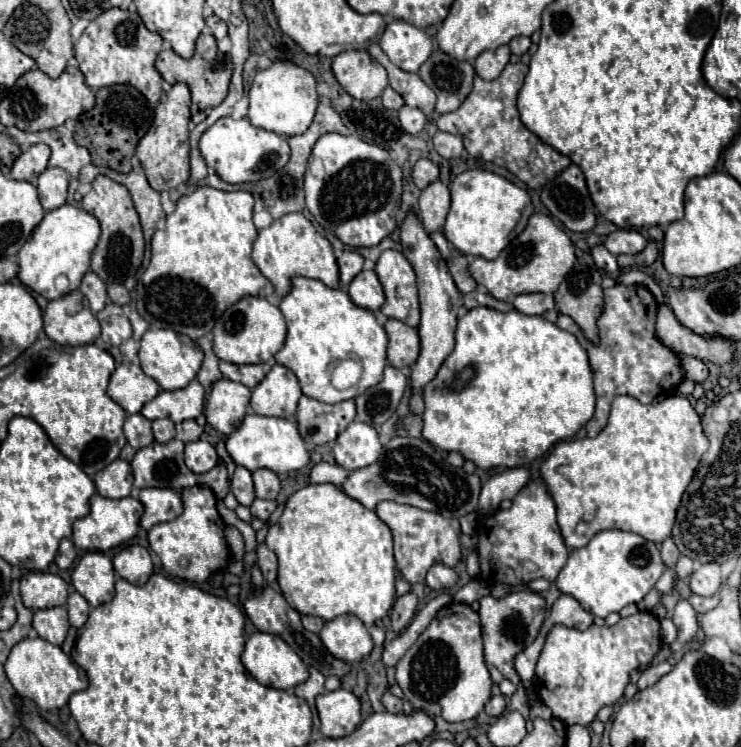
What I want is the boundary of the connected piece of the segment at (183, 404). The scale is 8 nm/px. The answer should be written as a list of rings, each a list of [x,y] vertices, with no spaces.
[[[194,379],[186,387],[176,389],[176,391],[160,391],[150,403],[142,407],[142,415],[150,421],[168,417],[174,423],[186,421],[186,419],[196,419],[204,411],[204,397],[206,391],[204,387]]]

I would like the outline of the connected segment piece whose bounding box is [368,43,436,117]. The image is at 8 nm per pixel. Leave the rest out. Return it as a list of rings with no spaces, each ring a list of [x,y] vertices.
[[[372,43],[368,47],[368,53],[384,65],[388,74],[388,81],[390,87],[394,91],[398,91],[406,105],[410,107],[416,107],[420,111],[426,113],[426,117],[430,117],[430,113],[434,113],[434,105],[436,105],[436,95],[434,91],[420,79],[418,73],[408,73],[396,67],[394,63],[390,63],[390,59],[386,57],[386,53],[378,47],[378,43]]]

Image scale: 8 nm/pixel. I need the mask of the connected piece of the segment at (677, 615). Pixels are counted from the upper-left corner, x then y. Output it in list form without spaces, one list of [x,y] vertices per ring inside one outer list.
[[[678,601],[676,609],[674,609],[674,617],[672,617],[674,625],[678,627],[678,637],[672,643],[672,647],[676,649],[684,649],[686,643],[690,643],[696,637],[698,631],[698,619],[696,619],[696,611],[692,609],[692,605],[688,601]]]

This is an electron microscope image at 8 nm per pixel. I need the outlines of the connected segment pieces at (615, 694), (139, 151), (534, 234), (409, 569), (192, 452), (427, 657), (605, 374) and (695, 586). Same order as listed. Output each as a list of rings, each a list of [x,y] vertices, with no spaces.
[[[640,611],[636,615],[624,617],[612,627],[590,625],[588,629],[578,631],[578,629],[554,625],[546,637],[544,649],[542,649],[540,659],[536,663],[540,697],[552,709],[552,715],[556,719],[560,719],[562,723],[566,723],[566,725],[590,725],[602,707],[614,705],[624,695],[624,689],[630,683],[630,673],[648,665],[654,659],[654,655],[660,651],[660,645],[662,645],[660,621],[650,611]]]
[[[184,83],[172,85],[172,89],[162,97],[156,107],[152,127],[140,139],[136,147],[136,157],[142,163],[146,179],[154,191],[168,191],[186,183],[190,177],[190,145],[188,145],[188,125],[190,125],[190,91]]]
[[[536,213],[530,217],[526,229],[492,261],[476,257],[468,265],[472,279],[486,287],[498,301],[510,301],[522,293],[554,293],[576,261],[574,245],[568,235],[554,225],[548,215]]]
[[[382,501],[376,507],[378,517],[392,529],[394,535],[394,555],[396,555],[396,567],[400,569],[402,577],[414,585],[424,581],[426,571],[434,563],[444,563],[448,567],[454,567],[462,553],[460,553],[460,525],[458,519],[446,519],[432,511],[422,511],[418,507],[410,505],[398,505],[394,501]]]
[[[202,439],[186,443],[184,459],[186,459],[186,467],[190,467],[190,471],[194,471],[196,475],[208,473],[218,463],[218,455],[214,447]]]
[[[450,603],[442,607],[426,631],[418,637],[418,641],[398,661],[396,683],[402,687],[404,699],[410,701],[416,709],[424,709],[430,715],[440,715],[446,721],[474,719],[480,711],[484,711],[486,701],[492,697],[492,679],[486,661],[482,659],[482,627],[478,613],[466,603]]]
[[[614,285],[604,291],[606,309],[598,319],[600,343],[592,345],[582,337],[580,327],[559,313],[558,326],[576,335],[578,343],[588,351],[588,361],[594,373],[596,391],[596,413],[586,423],[588,437],[598,435],[608,421],[610,405],[618,395],[634,395],[640,403],[652,403],[658,395],[678,387],[684,381],[684,369],[676,351],[666,347],[656,335],[656,313],[658,301],[644,285]]]
[[[718,563],[700,565],[690,575],[690,589],[692,589],[692,593],[702,595],[702,597],[716,595],[718,589],[720,589],[720,583],[722,583],[722,577],[720,577],[720,565]]]

